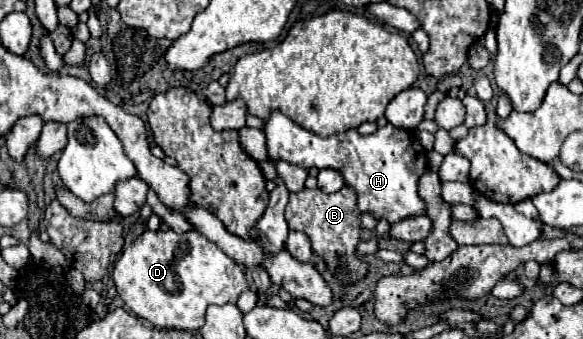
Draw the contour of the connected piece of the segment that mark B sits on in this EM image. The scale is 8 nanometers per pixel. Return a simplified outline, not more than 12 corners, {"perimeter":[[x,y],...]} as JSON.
{"perimeter":[[351,187],[291,193],[289,229],[309,235],[337,279],[367,265],[355,255],[361,211]]}

